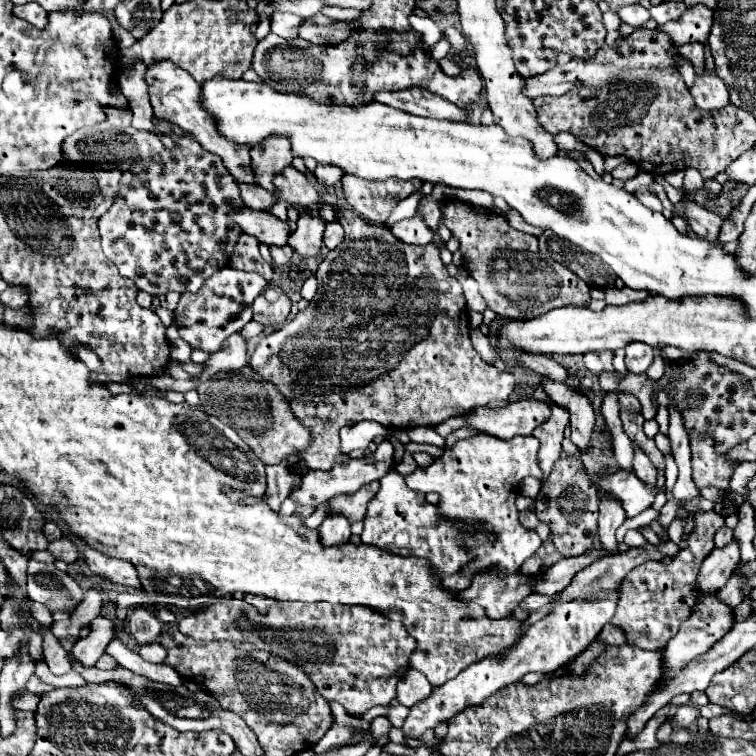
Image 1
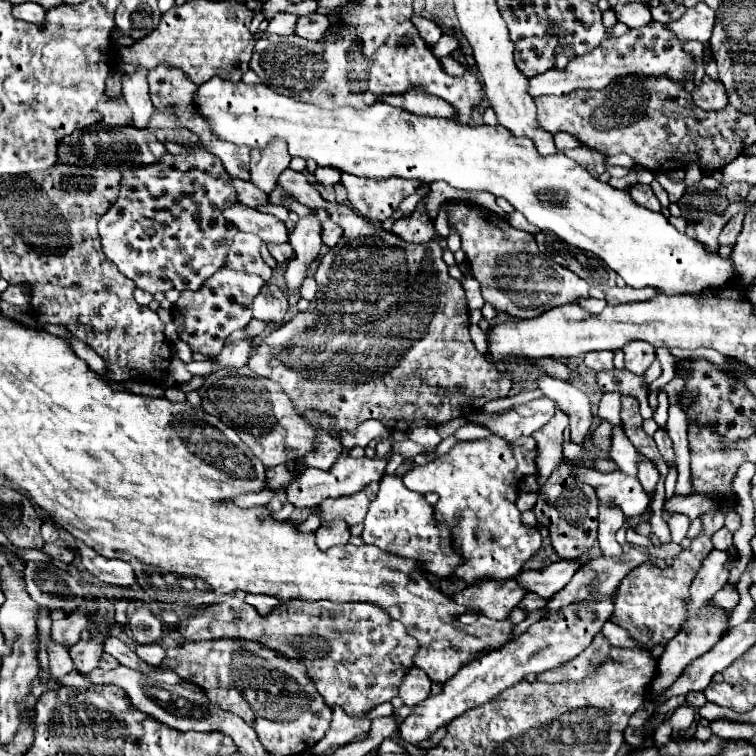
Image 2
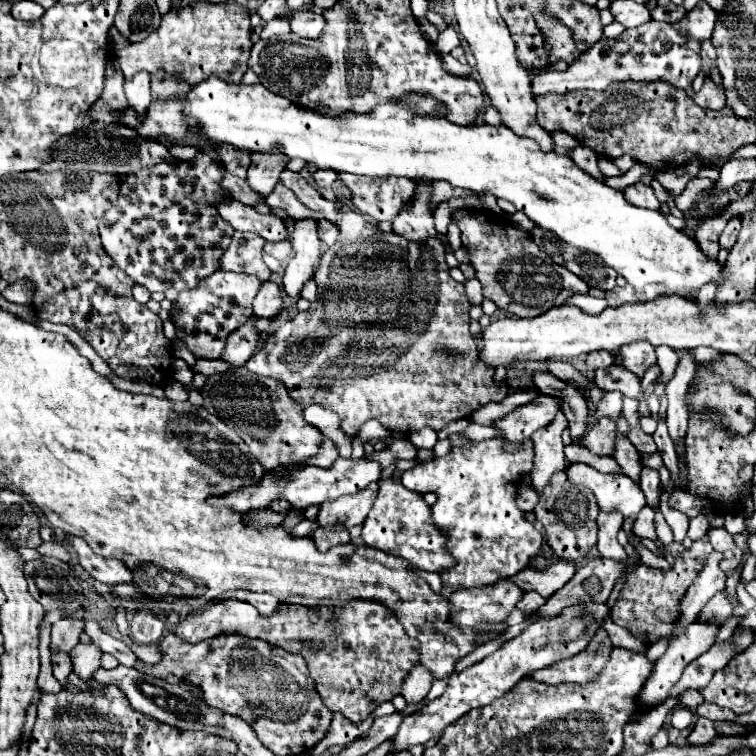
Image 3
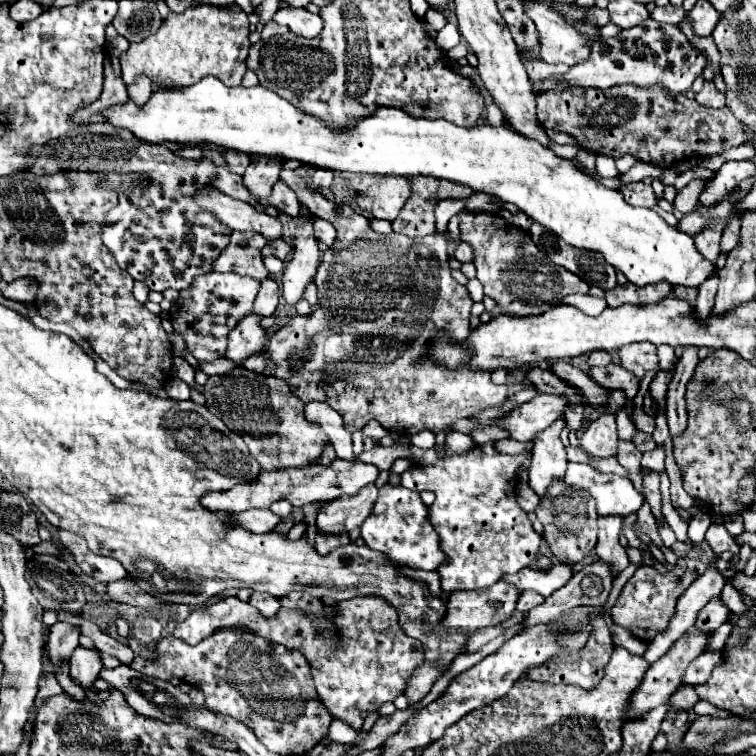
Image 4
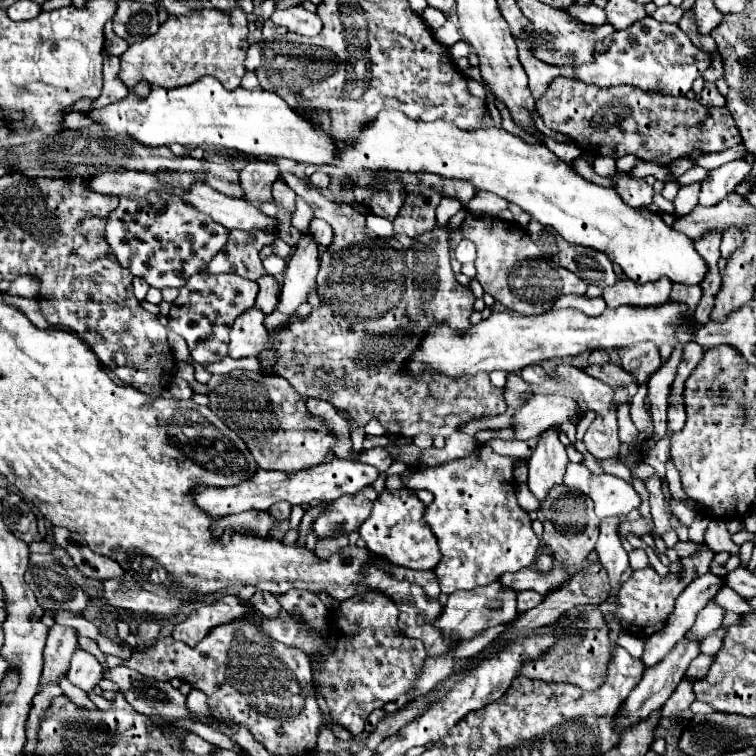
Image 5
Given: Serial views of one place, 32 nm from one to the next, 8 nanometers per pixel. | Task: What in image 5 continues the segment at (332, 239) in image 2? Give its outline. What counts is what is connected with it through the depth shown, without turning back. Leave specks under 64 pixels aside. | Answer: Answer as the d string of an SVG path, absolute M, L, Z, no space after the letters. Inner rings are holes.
M314 218L310 222L310 234L322 246L330 246L332 244L332 226L328 222L324 222L324 220Z

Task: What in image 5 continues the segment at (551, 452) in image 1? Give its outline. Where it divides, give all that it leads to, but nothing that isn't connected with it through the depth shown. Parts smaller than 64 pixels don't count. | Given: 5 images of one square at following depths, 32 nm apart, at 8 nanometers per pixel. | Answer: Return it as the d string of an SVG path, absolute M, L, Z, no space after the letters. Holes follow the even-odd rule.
M546 430L528 460L528 488L538 502L542 502L548 492L562 482L566 464L568 456L566 448L558 440L558 432Z

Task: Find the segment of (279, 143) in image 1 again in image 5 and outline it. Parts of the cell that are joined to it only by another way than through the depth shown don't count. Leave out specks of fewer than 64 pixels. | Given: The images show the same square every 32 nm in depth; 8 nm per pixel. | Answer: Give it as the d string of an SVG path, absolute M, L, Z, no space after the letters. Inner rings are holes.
M254 160L246 164L246 168L240 172L240 188L244 192L242 200L248 204L264 204L272 202L272 182L278 178L278 168L270 162Z

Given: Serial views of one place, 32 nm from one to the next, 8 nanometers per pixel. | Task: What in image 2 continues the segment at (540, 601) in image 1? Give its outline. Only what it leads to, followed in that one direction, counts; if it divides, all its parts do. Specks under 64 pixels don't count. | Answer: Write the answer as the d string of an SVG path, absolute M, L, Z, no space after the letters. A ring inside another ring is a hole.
M528 592L528 594L526 594L522 600L520 600L518 608L522 608L524 612L534 612L534 610L540 610L540 608L544 608L544 606L546 606L546 602L548 602L548 600L540 598L538 594L532 594L532 592Z

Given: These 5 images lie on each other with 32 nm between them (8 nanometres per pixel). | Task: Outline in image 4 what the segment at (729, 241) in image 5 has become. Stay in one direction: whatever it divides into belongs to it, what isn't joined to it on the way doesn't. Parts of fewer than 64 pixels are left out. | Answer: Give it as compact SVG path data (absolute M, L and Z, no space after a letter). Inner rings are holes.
M730 222L724 228L724 232L722 232L722 252L724 254L732 252L738 246L738 242L740 242L740 234L738 232L740 232L740 224L738 222Z

